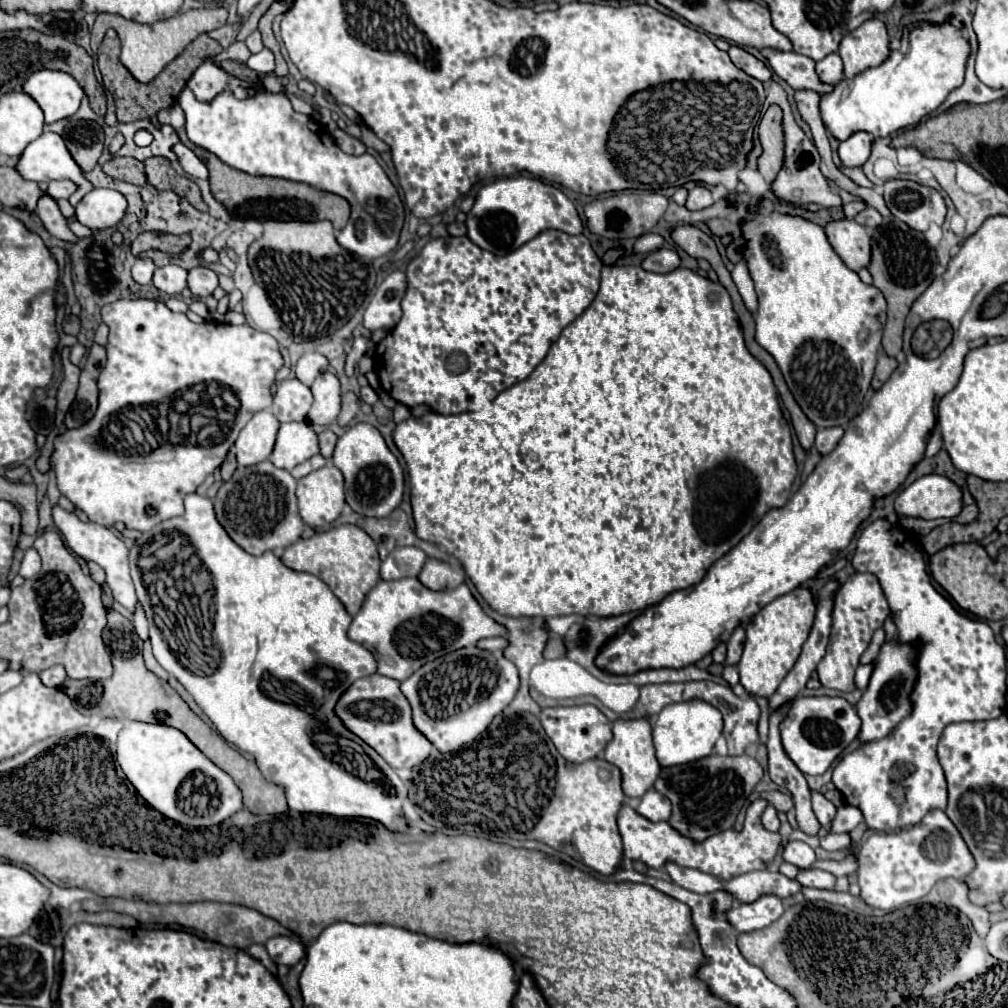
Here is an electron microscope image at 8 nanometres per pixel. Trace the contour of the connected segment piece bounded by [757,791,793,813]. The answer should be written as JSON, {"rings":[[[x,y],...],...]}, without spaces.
{"rings":[[[767,791],[767,793],[759,793],[757,797],[767,799],[767,801],[769,801],[777,811],[781,811],[781,813],[787,813],[787,811],[793,807],[791,797],[785,795],[785,793],[781,793],[781,791]]]}

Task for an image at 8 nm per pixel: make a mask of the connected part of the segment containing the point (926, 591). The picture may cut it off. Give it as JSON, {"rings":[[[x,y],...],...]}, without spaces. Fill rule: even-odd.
{"rings":[[[877,519],[863,529],[851,561],[855,571],[873,573],[879,579],[881,589],[893,613],[893,621],[899,631],[899,641],[915,643],[919,649],[919,657],[917,657],[919,679],[911,693],[911,703],[913,703],[911,715],[905,717],[887,737],[879,741],[871,741],[859,747],[857,751],[845,755],[833,771],[835,787],[843,793],[847,803],[863,811],[865,823],[873,831],[905,829],[905,827],[917,825],[925,817],[925,813],[933,809],[945,809],[947,785],[945,785],[943,769],[935,757],[935,747],[943,729],[949,723],[957,723],[957,721],[995,719],[1005,711],[1005,693],[1007,693],[1005,649],[995,641],[995,635],[985,621],[979,621],[979,619],[973,621],[965,617],[953,607],[953,603],[947,597],[943,597],[931,585],[925,553],[919,549],[923,549],[921,543],[901,525],[893,525],[887,519]]]}

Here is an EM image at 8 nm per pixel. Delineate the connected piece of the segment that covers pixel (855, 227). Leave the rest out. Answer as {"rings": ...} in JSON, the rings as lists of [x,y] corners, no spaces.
{"rings":[[[839,219],[827,223],[825,233],[831,247],[849,269],[859,271],[869,265],[871,237],[863,225],[849,219]]]}

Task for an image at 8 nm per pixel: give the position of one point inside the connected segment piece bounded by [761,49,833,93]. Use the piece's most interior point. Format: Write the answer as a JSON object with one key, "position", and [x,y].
{"position":[797,70]}

